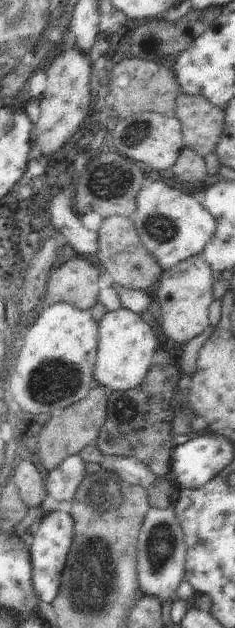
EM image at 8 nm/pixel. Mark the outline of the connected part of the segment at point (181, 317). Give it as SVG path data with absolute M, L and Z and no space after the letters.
M200 255L187 258L174 268L162 271L160 286L156 292L158 309L157 317L162 319L163 333L176 344L186 344L199 334L202 334L209 325L209 306L215 299L212 295L214 274L210 265Z

